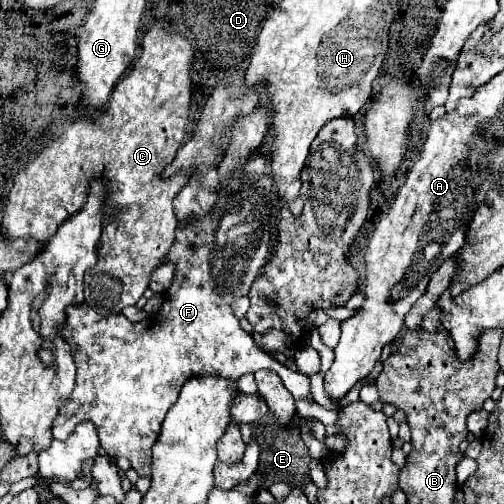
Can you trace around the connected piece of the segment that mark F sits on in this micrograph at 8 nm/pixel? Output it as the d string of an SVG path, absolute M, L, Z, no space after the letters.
M261 152L251 156L251 160L247 162L247 172L239 172L239 176L231 180L231 188L227 188L227 192L217 192L217 202L205 218L193 222L191 226L177 226L175 244L167 254L167 262L173 262L177 266L177 272L171 288L165 292L165 302L155 316L135 323L129 322L123 314L103 318L87 304L67 306L67 318L61 336L71 346L77 366L77 380L71 396L65 400L65 404L59 406L59 414L53 420L51 432L55 440L65 440L79 422L89 420L97 428L101 448L111 458L125 456L139 476L149 478L151 446L159 438L165 414L177 402L181 386L193 376L219 376L223 380L237 382L243 374L273 370L279 374L285 388L295 398L311 398L309 378L297 370L289 370L285 364L273 360L267 352L263 352L255 344L255 340L245 330L241 330L239 320L235 320L235 314L229 306L231 300L249 294L255 276L259 276L263 264L267 262L269 230L277 204L275 186L271 176L267 174L269 164Z

